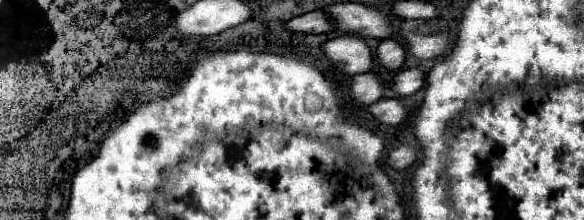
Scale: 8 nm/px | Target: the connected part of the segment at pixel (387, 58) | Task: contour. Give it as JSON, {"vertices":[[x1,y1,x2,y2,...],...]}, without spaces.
{"vertices":[[389,38,389,40,381,40,379,48,377,48,377,56,381,60,381,64,387,68,387,70,399,70,405,62,405,44,401,44,399,40,395,38]]}

